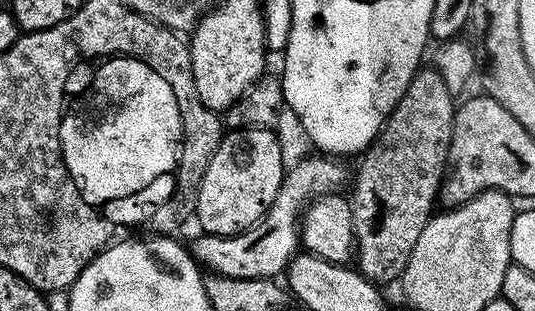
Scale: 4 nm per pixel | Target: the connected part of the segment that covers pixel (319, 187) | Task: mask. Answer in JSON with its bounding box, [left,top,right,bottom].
[190,153,350,279]

